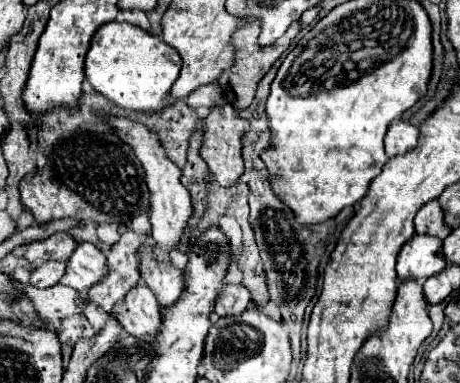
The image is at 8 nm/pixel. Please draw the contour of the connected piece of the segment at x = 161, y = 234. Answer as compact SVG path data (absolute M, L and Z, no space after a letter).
M114 118L114 120L108 122L108 126L112 126L126 144L134 146L134 152L136 152L138 160L142 162L144 170L146 170L146 182L148 182L150 204L152 204L152 214L150 214L152 242L154 242L152 244L152 252L154 252L154 258L158 262L170 264L170 252L172 250L178 250L180 240L182 240L182 234L184 234L184 230L188 226L188 220L190 220L190 216L194 212L190 194L188 194L188 190L180 182L182 170L176 168L166 158L160 142L158 142L158 136L152 134L146 126L142 126L138 122L132 122L132 120L126 120L126 118Z

